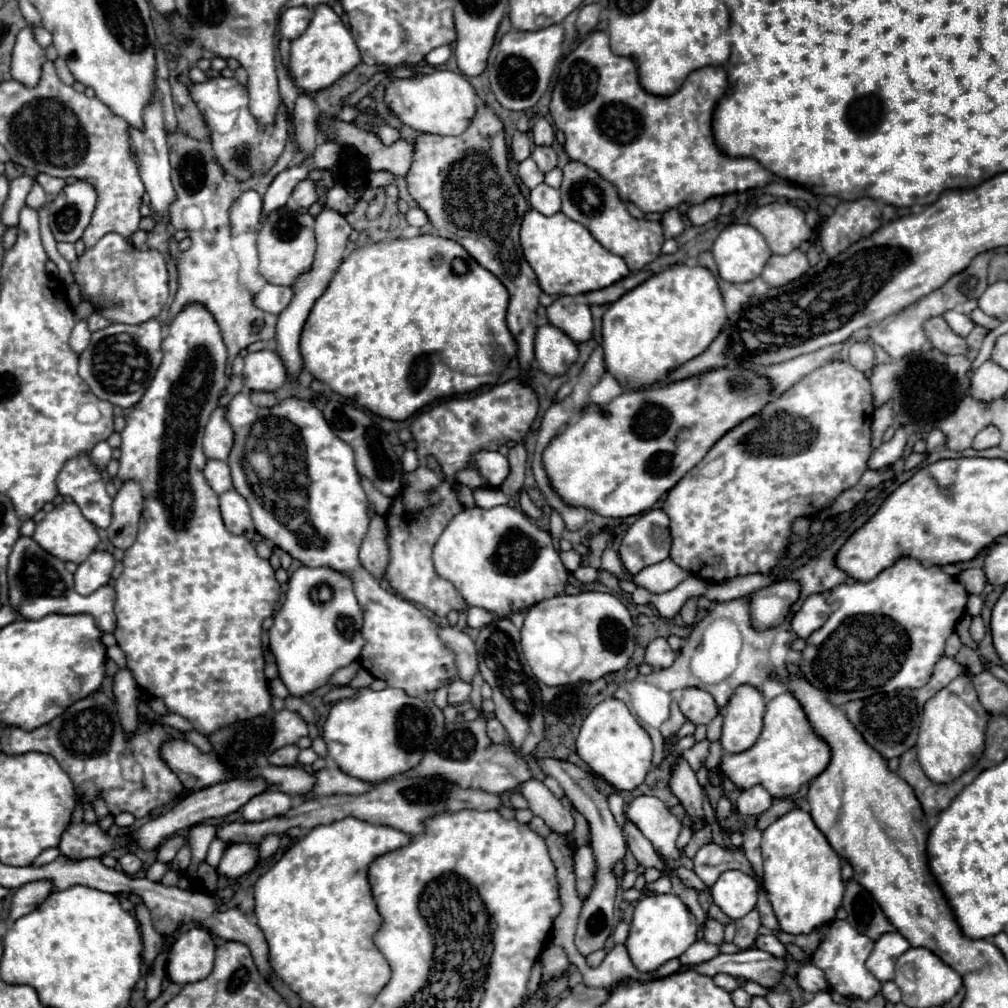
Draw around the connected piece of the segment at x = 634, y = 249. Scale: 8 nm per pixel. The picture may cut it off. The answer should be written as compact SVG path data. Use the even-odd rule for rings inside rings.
M568 162L564 166L564 180L562 180L562 212L574 220L580 222L584 228L590 230L590 234L612 254L624 258L626 266L632 272L642 270L646 264L656 260L660 254L660 248L664 244L664 234L662 234L662 224L660 222L650 222L650 220L636 220L632 218L616 188L600 178L596 170L580 164L580 162Z

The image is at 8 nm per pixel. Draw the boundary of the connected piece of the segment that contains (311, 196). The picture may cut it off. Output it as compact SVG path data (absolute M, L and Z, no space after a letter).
M302 180L294 188L292 198L300 208L310 208L316 202L316 186L312 186L312 182L308 182L308 180Z

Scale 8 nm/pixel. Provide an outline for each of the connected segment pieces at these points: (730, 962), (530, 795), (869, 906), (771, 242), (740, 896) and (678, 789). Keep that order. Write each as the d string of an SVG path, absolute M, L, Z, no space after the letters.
M750 948L736 954L718 954L716 958L702 962L698 966L680 966L678 972L696 970L704 976L716 976L716 974L730 974L732 978L744 978L748 982L756 982L766 988L776 988L782 984L782 978L786 976L786 958L774 958L772 954Z
M524 782L524 786L520 786L520 792L528 800L530 810L540 816L550 826L550 830L558 834L568 834L574 830L574 818L570 810L564 808L562 802L542 782Z
M848 880L842 906L848 912L848 922L872 940L878 940L878 936L896 930L872 894L864 890L856 880Z
M790 202L758 206L748 222L764 236L772 254L788 254L814 238L812 228L804 222L804 212Z
M728 870L718 878L718 882L710 888L710 892L714 904L720 906L726 916L738 920L746 916L750 910L754 910L758 884L752 876L740 870Z
M678 756L676 766L672 770L670 788L676 794L676 798L680 800L680 804L684 806L684 810L688 812L688 816L692 818L692 822L694 824L704 822L704 808L702 808L704 792L696 780L694 770L688 766L688 762L682 756Z

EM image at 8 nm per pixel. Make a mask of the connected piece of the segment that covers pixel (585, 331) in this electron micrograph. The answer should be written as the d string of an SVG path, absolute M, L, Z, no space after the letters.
M560 296L548 308L548 320L552 326L560 328L568 338L576 344L588 342L592 338L592 314L582 298L576 296Z

